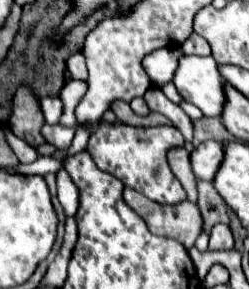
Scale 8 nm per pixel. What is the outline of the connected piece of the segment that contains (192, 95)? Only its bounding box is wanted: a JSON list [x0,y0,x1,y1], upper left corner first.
[173,57,225,117]

